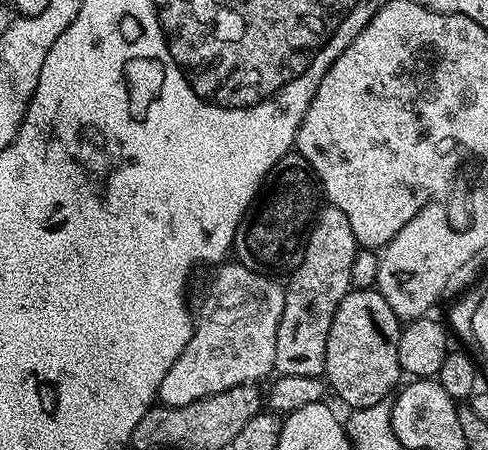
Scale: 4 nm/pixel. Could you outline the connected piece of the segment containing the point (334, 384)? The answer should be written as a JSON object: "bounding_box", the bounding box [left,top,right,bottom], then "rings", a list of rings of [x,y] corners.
{"bounding_box":[324,287,402,410],"rings":[[[374,287],[351,288],[342,303],[338,303],[338,311],[334,311],[330,335],[326,339],[324,377],[327,388],[331,392],[333,389],[348,404],[349,410],[365,409],[387,402],[401,384],[402,370],[398,363],[401,328],[401,318],[390,311],[390,303],[386,303],[386,299],[382,299]]]}

